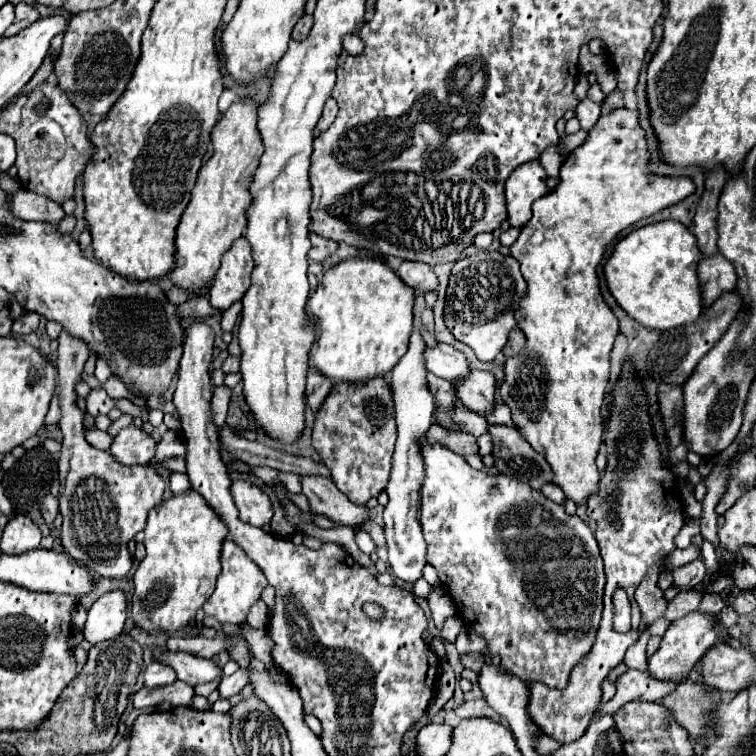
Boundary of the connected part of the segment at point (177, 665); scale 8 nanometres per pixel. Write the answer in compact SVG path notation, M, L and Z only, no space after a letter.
M164 652L158 654L158 658L176 670L178 680L184 680L190 686L222 680L222 668L212 660L204 660L188 652Z

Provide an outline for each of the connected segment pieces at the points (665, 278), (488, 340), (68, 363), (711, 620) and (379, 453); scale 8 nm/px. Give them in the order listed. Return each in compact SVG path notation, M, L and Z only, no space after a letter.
M664 220L648 224L624 236L612 258L604 266L608 288L616 302L636 322L654 330L668 330L684 324L694 324L704 312L704 298L700 280L696 280L696 266L700 262L696 236L678 220Z
M478 250L458 260L452 268L444 308L446 326L460 342L468 344L480 360L494 360L508 344L508 334L518 328L516 308L520 308L520 298L524 294L524 276L514 256L504 256L498 250Z
M66 330L60 332L58 336L58 388L60 388L60 410L62 410L62 418L60 418L60 430L62 430L62 450L60 450L60 458L58 458L58 478L60 478L60 514L64 516L62 522L62 546L64 550L78 562L84 562L84 566L94 574L94 576L106 576L106 578L122 578L130 572L132 568L132 556L128 554L128 542L134 538L136 532L144 530L144 524L148 520L148 512L152 508L156 508L156 504L162 502L162 494L164 494L164 480L158 472L150 470L148 466L124 466L120 462L116 462L116 458L112 458L110 452L106 450L98 450L92 444L86 442L84 438L84 416L86 412L82 412L76 406L76 384L80 382L80 374L82 368L90 356L90 348L70 336Z
M726 606L720 614L706 614L706 612L690 612L684 618L670 624L668 632L662 638L660 648L654 656L648 658L648 670L652 676L660 680L682 680L690 674L692 666L704 656L704 652L718 642L718 630L730 630L738 624L738 614L734 608Z
M372 378L366 384L336 384L316 414L312 446L322 454L330 478L354 504L366 504L388 484L392 472L392 454L396 442L396 410L392 390L384 378Z

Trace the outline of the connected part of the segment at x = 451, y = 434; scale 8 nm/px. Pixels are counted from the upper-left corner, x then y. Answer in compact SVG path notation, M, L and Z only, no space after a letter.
M432 420L432 426L428 430L428 442L434 444L444 444L446 448L450 448L452 452L460 454L460 456L480 456L478 452L478 444L476 444L476 436L460 430L460 428L444 428L442 424L436 424L436 420Z

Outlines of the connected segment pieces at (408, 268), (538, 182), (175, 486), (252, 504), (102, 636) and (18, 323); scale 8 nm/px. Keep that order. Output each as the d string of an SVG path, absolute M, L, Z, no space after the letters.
M402 262L398 268L398 276L416 292L432 292L438 290L438 276L432 266L424 262Z
M530 160L512 172L506 180L506 206L508 222L516 228L522 228L532 216L532 202L548 194L546 172L540 160Z
M172 472L172 476L170 476L170 488L172 488L172 494L184 494L184 492L188 492L190 490L188 476Z
M236 480L232 482L232 498L240 512L240 520L252 526L264 526L272 518L270 498L252 482Z
M116 588L102 594L88 610L88 620L84 624L84 638L90 644L96 644L118 636L128 616L126 610L128 610L128 602L124 590Z
M24 310L24 314L14 320L12 332L16 332L16 334L30 334L30 332L34 332L38 328L38 324L40 324L40 314Z

